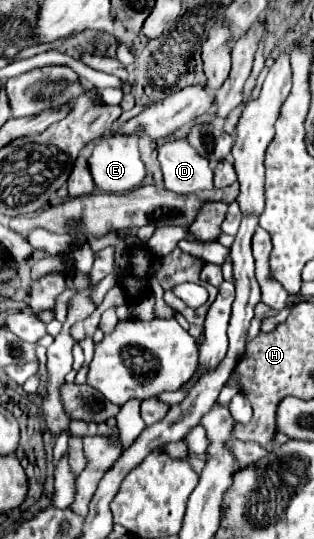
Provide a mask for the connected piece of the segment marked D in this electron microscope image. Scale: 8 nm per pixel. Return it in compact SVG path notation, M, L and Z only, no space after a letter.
M186 139L166 141L158 151L158 159L168 191L188 195L214 187L208 159L200 157Z

